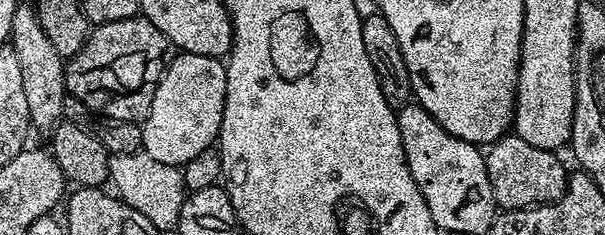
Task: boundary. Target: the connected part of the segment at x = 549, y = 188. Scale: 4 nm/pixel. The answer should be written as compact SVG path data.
M507 133L489 144L486 156L486 172L492 185L492 197L502 211L516 211L549 203L558 199L566 187L568 171L562 168L557 154L528 145L519 135Z

